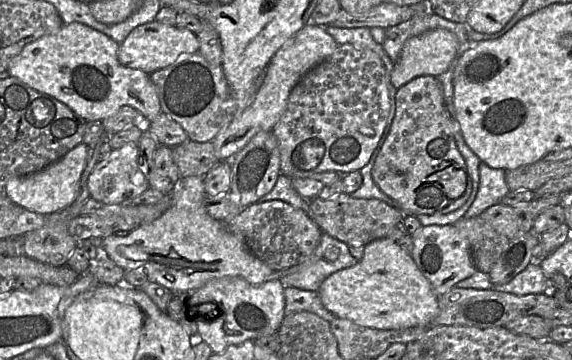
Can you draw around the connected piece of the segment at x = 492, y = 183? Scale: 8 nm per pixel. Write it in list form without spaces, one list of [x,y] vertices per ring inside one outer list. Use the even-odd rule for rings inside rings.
[[[486,163],[479,165],[479,190],[476,198],[464,218],[479,216],[487,208],[500,203],[501,199],[509,192],[505,181],[505,170],[494,169]]]

